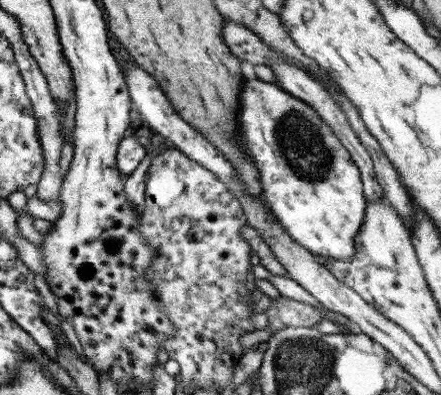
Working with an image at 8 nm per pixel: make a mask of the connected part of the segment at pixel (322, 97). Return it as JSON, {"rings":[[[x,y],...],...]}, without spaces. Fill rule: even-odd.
{"rings":[[[270,60],[265,63],[266,67],[270,68],[274,77],[275,84],[282,88],[286,93],[301,99],[304,103],[307,103],[318,113],[322,118],[322,121],[330,127],[332,133],[338,138],[338,141],[343,145],[344,149],[347,149],[352,161],[356,164],[359,171],[360,181],[362,184],[362,193],[365,201],[375,201],[379,197],[383,197],[383,191],[380,189],[379,183],[375,178],[375,171],[372,169],[373,163],[367,151],[362,147],[362,144],[358,141],[356,134],[349,126],[345,113],[339,108],[339,105],[331,98],[331,95],[324,89],[320,82],[317,82],[314,78],[311,78],[304,70],[281,62],[280,60]]]}

